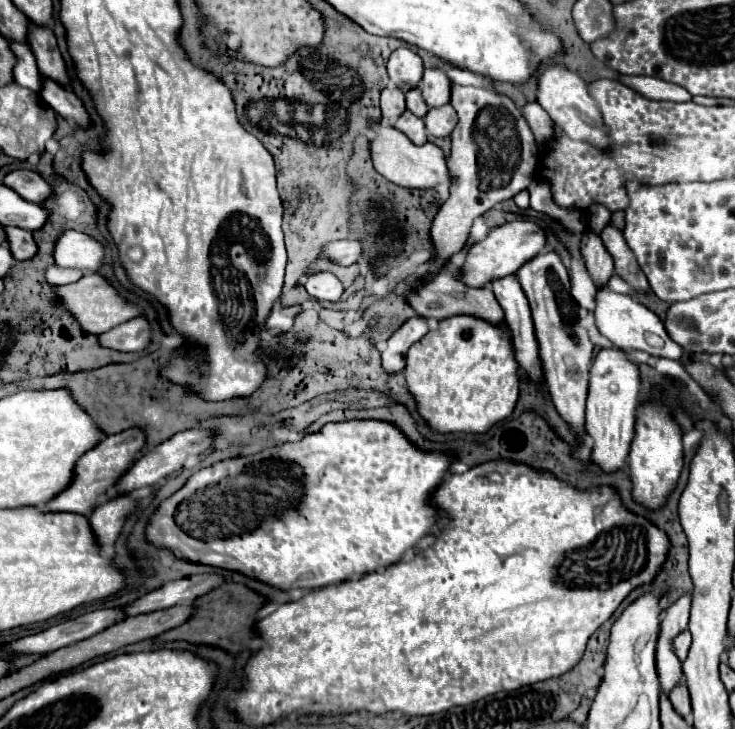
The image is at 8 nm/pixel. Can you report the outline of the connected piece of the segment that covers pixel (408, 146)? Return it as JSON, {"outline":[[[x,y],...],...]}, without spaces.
{"outline":[[[373,121],[371,129],[375,131],[375,137],[369,141],[369,151],[373,159],[373,167],[379,175],[389,179],[395,185],[401,187],[435,187],[435,185],[449,185],[451,179],[447,175],[447,165],[445,165],[445,155],[443,151],[433,145],[415,145],[407,135],[403,135],[399,129],[385,125],[383,121]]]}

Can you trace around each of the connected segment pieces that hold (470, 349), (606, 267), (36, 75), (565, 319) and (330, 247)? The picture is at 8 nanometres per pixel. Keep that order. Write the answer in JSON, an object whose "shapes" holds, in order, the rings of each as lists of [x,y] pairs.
{"shapes":[[[[457,315],[457,317],[451,317],[451,319],[439,321],[435,329],[431,329],[423,339],[419,339],[407,351],[407,365],[405,365],[407,389],[409,389],[409,393],[413,395],[413,399],[417,403],[417,413],[425,419],[425,423],[433,431],[439,431],[439,433],[479,433],[479,435],[485,435],[495,423],[507,419],[513,413],[515,403],[517,403],[517,397],[519,397],[519,379],[517,379],[517,375],[519,375],[519,363],[513,357],[513,343],[511,343],[511,337],[509,337],[509,327],[507,327],[507,331],[499,331],[499,327],[495,329],[489,323],[483,323],[481,319],[471,319],[467,315]]],[[[587,229],[581,239],[581,255],[595,287],[605,287],[613,275],[613,263],[607,251],[603,251],[603,241],[591,229]]],[[[9,41],[9,47],[17,57],[17,63],[15,63],[15,69],[13,69],[15,81],[21,87],[27,87],[35,93],[41,91],[41,73],[37,69],[37,63],[35,63],[31,49],[25,43],[19,43],[19,41]]],[[[541,253],[533,257],[517,271],[517,279],[525,297],[531,307],[533,323],[535,323],[535,337],[539,343],[539,355],[543,359],[545,371],[545,385],[553,399],[557,413],[563,421],[569,423],[573,433],[577,435],[579,449],[575,457],[581,463],[591,459],[591,447],[585,437],[585,399],[587,399],[587,381],[589,381],[589,367],[593,357],[593,343],[589,341],[587,329],[583,319],[587,317],[587,309],[581,309],[575,299],[571,297],[571,283],[567,269],[563,267],[557,253]]],[[[353,239],[327,243],[321,251],[321,257],[329,259],[331,263],[337,263],[337,265],[353,265],[359,255],[361,255],[361,243],[353,241]]]]}

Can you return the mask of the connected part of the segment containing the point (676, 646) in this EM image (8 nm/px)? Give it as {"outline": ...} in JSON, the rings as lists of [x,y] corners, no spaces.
{"outline":[[[683,631],[679,633],[675,639],[673,639],[673,651],[679,659],[685,659],[687,657],[687,651],[689,651],[689,645],[691,645],[691,633],[689,631]]]}

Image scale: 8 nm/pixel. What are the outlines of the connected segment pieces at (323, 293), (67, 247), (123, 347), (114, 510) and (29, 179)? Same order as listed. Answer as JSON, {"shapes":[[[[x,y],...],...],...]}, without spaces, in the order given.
{"shapes":[[[[329,271],[309,275],[307,279],[303,279],[303,287],[307,289],[311,297],[321,299],[321,301],[339,301],[343,295],[341,281]]],[[[63,231],[53,245],[53,259],[59,267],[97,271],[103,261],[103,245],[79,231]]],[[[141,317],[125,321],[123,325],[101,333],[99,345],[115,351],[143,351],[149,345],[149,323]]],[[[117,495],[109,499],[105,505],[99,505],[89,515],[91,531],[95,533],[95,539],[103,549],[109,549],[115,543],[115,539],[119,537],[119,529],[125,521],[125,515],[135,507],[137,503],[129,495]]],[[[29,169],[11,171],[3,179],[3,185],[7,185],[19,197],[23,197],[31,203],[41,203],[43,199],[47,199],[47,195],[51,195],[51,187],[47,185],[47,181],[41,175],[37,175],[35,171],[29,171]]]]}

